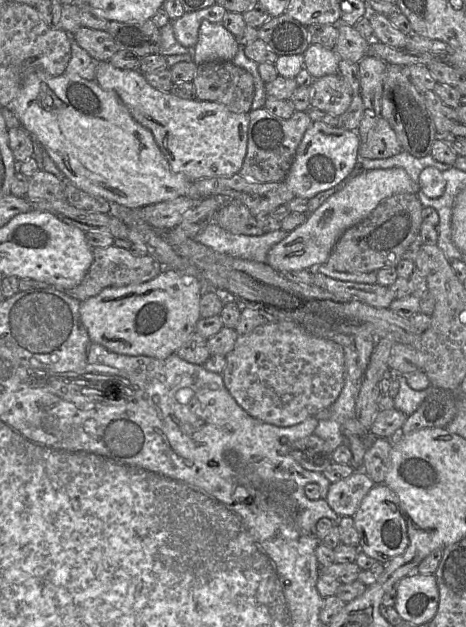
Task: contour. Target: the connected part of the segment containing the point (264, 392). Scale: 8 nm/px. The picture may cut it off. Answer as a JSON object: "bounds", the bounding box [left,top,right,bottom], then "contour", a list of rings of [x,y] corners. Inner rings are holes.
{"bounds":[221,322,345,427],"contour":[[[274,322],[238,336],[233,350],[225,357],[226,366],[221,375],[229,394],[248,415],[278,427],[299,424],[329,408],[338,398],[345,380],[345,349],[342,345],[308,333],[282,330]]]}

